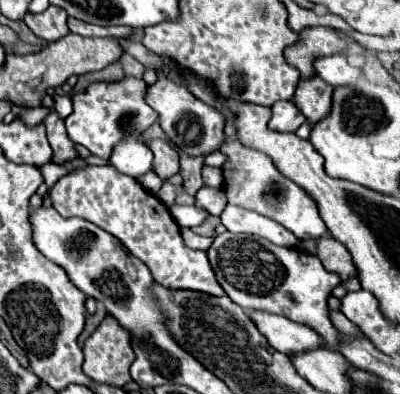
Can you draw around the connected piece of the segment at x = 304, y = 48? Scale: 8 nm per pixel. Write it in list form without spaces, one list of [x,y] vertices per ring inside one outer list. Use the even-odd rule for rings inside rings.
[[[312,27],[304,29],[300,33],[300,41],[286,49],[286,59],[290,65],[298,67],[302,77],[314,75],[314,59],[320,55],[334,55],[344,53],[344,49],[350,45],[346,37],[342,37],[340,31],[330,27]]]

